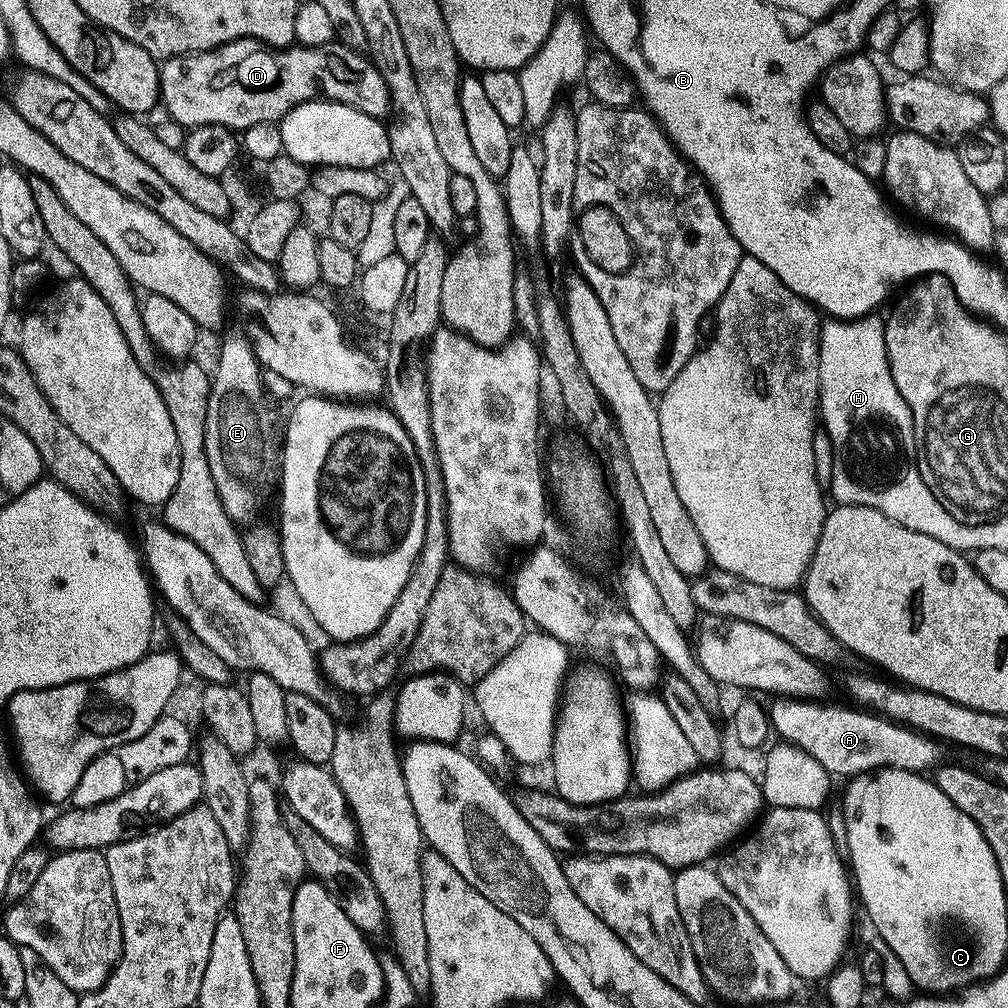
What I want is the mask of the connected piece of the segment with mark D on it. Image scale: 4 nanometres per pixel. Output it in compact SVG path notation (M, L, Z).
M239 40L230 42L221 48L215 48L213 52L200 52L197 56L176 56L173 60L165 60L160 64L160 99L162 101L163 111L175 122L180 124L185 130L201 128L202 126L222 126L228 128L233 134L243 134L250 130L250 126L262 126L263 124L279 124L281 120L287 118L292 111L303 104L314 104L320 101L327 101L329 104L341 104L350 106L362 114L381 122L387 121L393 115L392 95L390 86L386 86L386 78L377 70L376 65L372 63L365 55L353 52L339 42L333 42L322 48L305 48L293 46L283 50L268 47L267 44L260 44L257 40Z

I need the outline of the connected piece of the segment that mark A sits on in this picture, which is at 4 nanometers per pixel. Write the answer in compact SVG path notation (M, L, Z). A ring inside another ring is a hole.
M780 698L770 708L771 727L785 744L801 748L822 765L833 778L866 776L886 768L932 774L945 763L944 752L936 740L905 728L879 714L835 708L829 702Z

